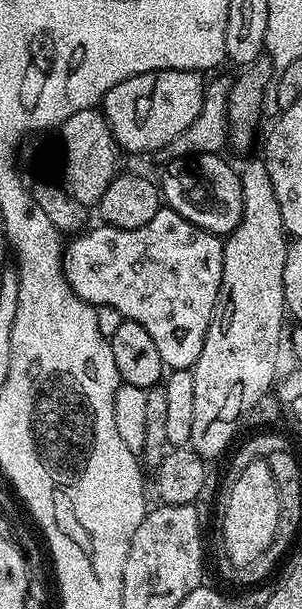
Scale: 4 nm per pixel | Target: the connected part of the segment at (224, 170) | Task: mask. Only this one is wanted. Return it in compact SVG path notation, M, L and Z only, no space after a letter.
M198 154L188 155L182 159L174 159L163 164L162 169L164 172L161 173L160 179L158 178L158 186L160 188L160 194L163 202L167 204L171 210L177 211L182 217L186 217L186 221L190 221L196 227L202 228L203 231L208 231L212 235L219 235L221 237L227 237L231 235L233 229L242 221L242 185L240 184L240 171L237 168L232 168L226 160L223 159L223 154Z

